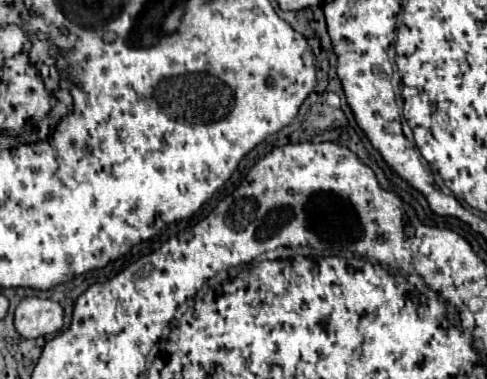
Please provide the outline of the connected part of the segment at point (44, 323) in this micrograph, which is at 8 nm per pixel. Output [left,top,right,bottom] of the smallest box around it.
[14,298,64,338]

